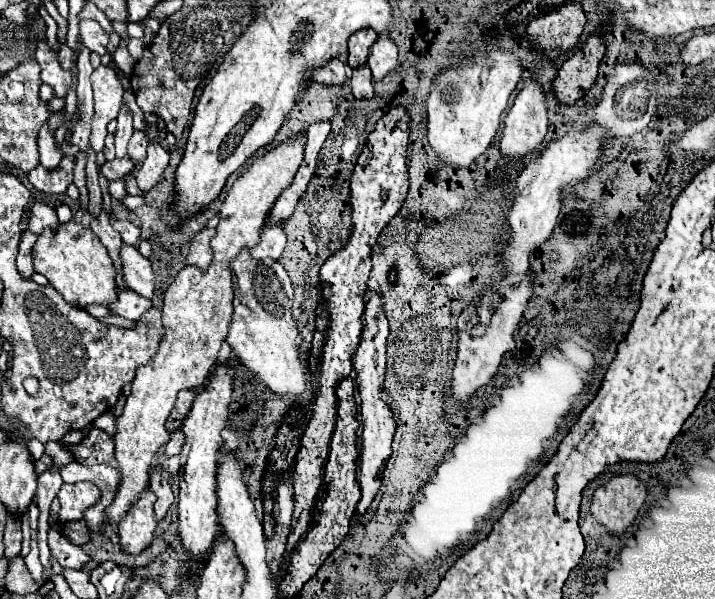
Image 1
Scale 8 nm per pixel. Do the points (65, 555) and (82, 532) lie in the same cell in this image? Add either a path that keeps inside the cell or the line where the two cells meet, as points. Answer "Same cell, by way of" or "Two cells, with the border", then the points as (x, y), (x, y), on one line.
Two cells, with the border (56, 526), (58, 527), (59, 532), (61, 532), (61, 534), (64, 534), (64, 537), (66, 537), (68, 541), (71, 541), (74, 545), (81, 546)

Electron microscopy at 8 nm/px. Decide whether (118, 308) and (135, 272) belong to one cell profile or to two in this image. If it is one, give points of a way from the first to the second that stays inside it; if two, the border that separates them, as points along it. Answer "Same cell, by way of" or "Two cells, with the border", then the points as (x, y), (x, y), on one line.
Two cells, with the border (127, 288), (133, 289), (134, 291), (136, 291), (138, 295), (142, 295), (142, 297), (152, 300)

